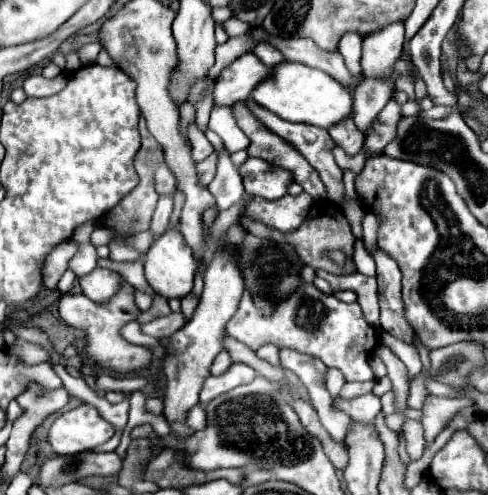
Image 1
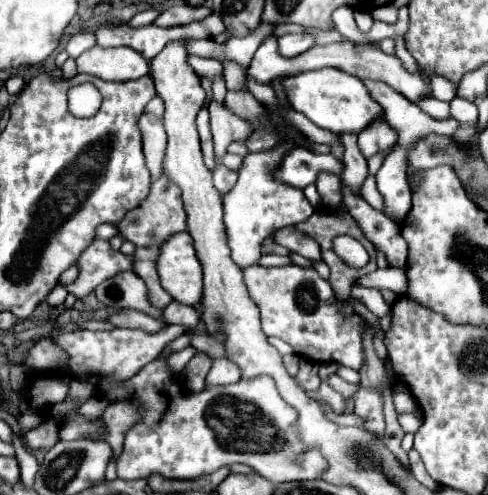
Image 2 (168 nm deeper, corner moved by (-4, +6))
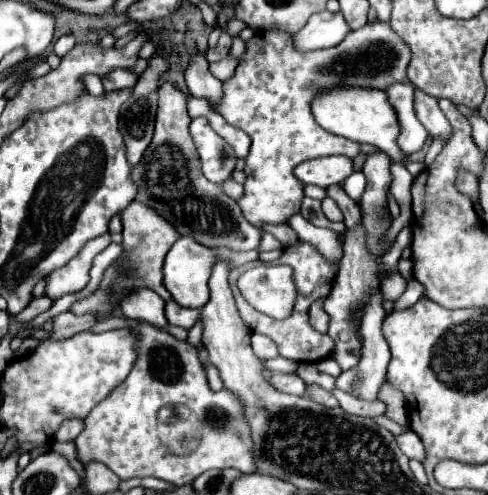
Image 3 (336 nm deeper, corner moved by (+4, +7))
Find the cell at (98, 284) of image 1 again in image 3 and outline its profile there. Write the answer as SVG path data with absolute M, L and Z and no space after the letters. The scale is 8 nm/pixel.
M138 289L132 297L124 297L120 309L128 319L142 319L156 327L168 327L168 319L164 315L164 299L148 289Z

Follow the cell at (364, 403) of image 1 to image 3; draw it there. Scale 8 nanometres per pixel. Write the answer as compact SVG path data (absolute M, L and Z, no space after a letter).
M300 363L296 374L306 383L306 384L317 384L320 387L332 391L334 389L334 377L326 373L322 373L316 367L316 363Z

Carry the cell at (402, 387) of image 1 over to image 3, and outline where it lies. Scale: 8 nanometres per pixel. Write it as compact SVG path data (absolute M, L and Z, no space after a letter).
M288 224L265 225L263 230L273 234L280 241L284 249L292 247L298 240L296 233Z

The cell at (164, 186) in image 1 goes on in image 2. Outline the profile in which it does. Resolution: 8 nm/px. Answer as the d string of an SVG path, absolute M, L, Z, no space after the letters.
M162 174L160 180L156 180L150 188L148 198L136 208L130 210L120 222L118 222L118 230L120 234L136 244L136 252L134 252L134 272L146 282L148 286L148 298L150 304L158 310L164 310L170 302L172 296L160 286L160 278L156 274L156 256L158 256L158 248L160 244L176 232L186 230L186 214L184 214L184 204L182 204L182 196L180 196L180 188L166 176Z

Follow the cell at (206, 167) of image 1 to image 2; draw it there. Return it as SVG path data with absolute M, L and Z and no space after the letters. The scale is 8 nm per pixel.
M210 102L210 126L212 126L212 136L214 136L214 160L220 162L222 156L226 154L226 148L232 140L244 140L252 134L250 124L246 124L240 118L234 118L234 114L224 106Z

